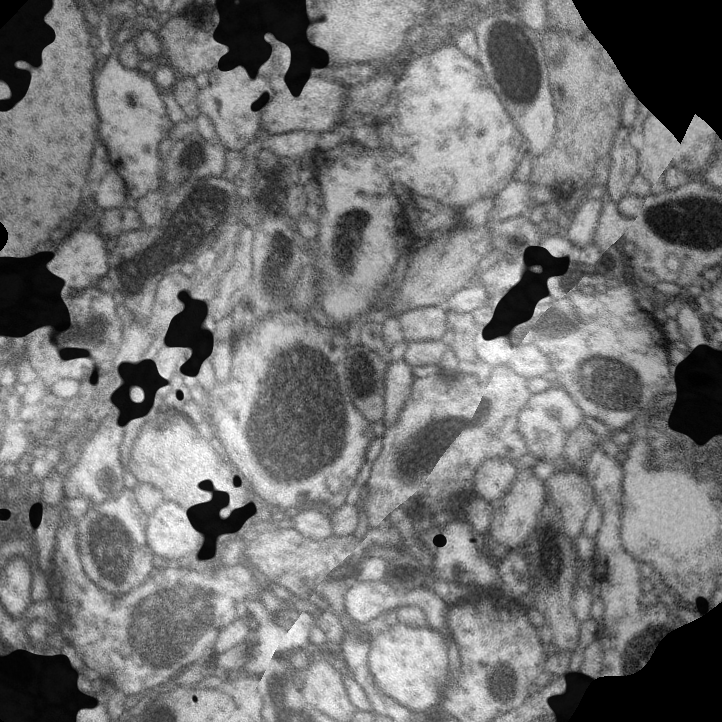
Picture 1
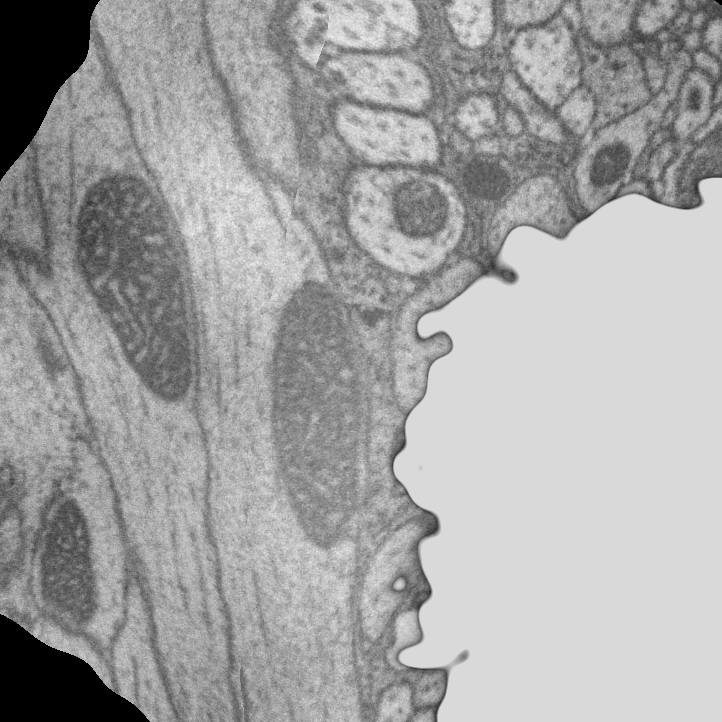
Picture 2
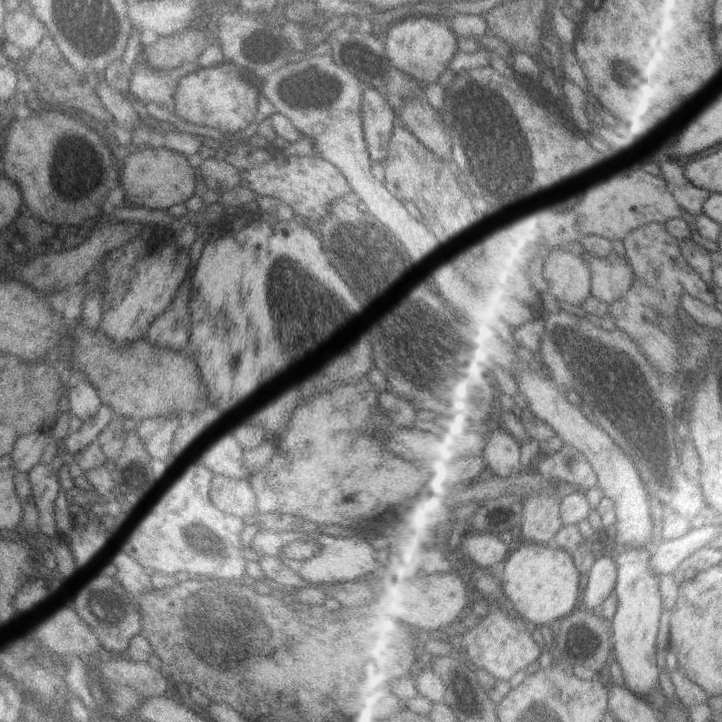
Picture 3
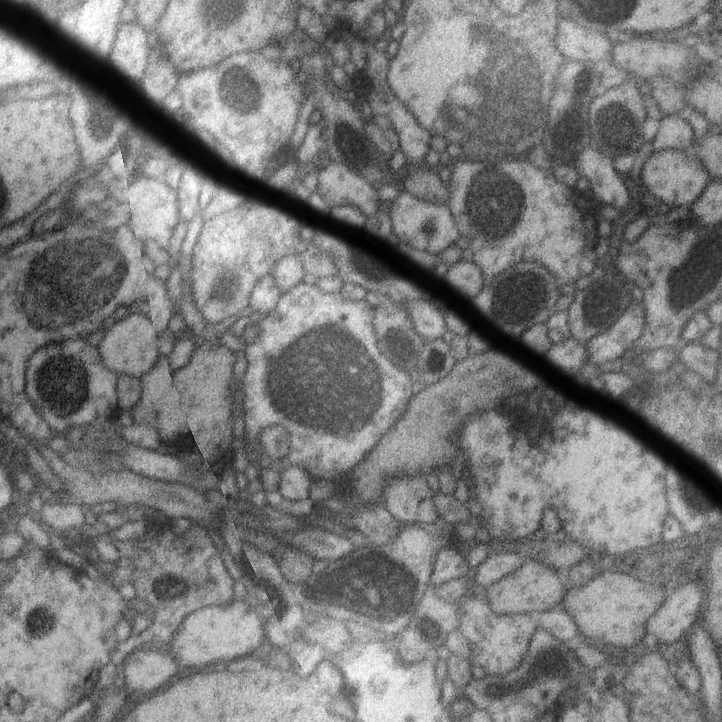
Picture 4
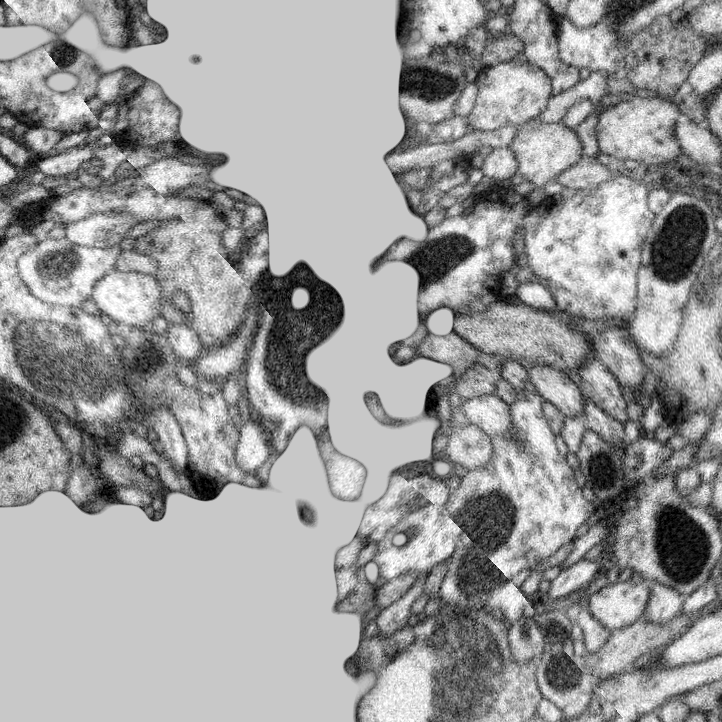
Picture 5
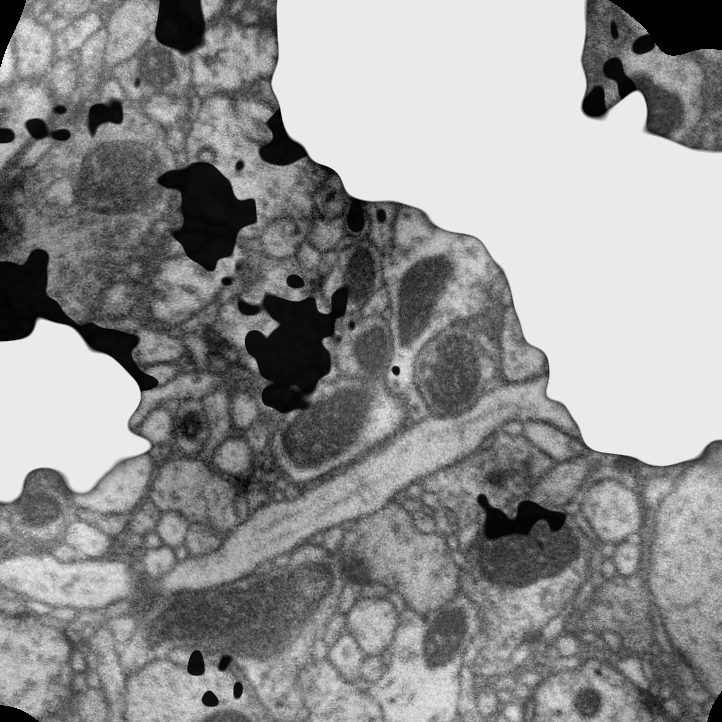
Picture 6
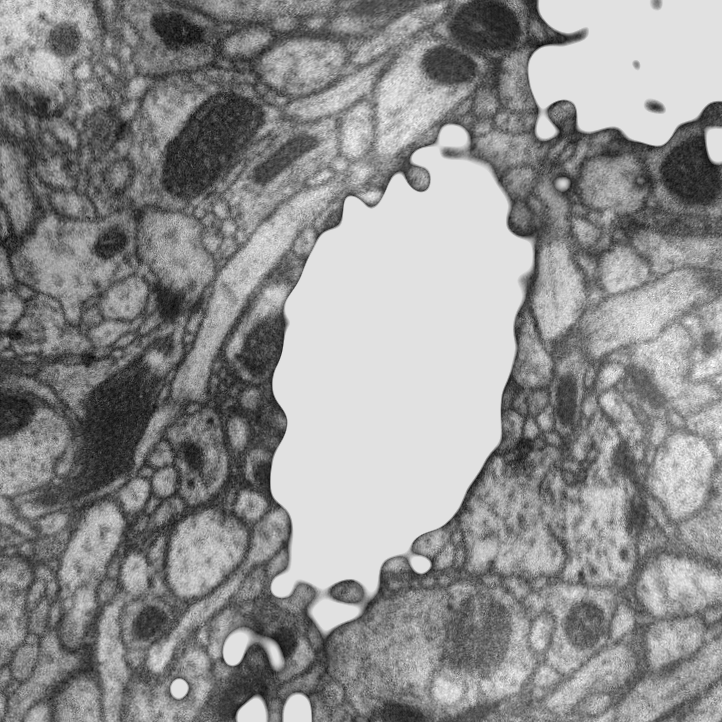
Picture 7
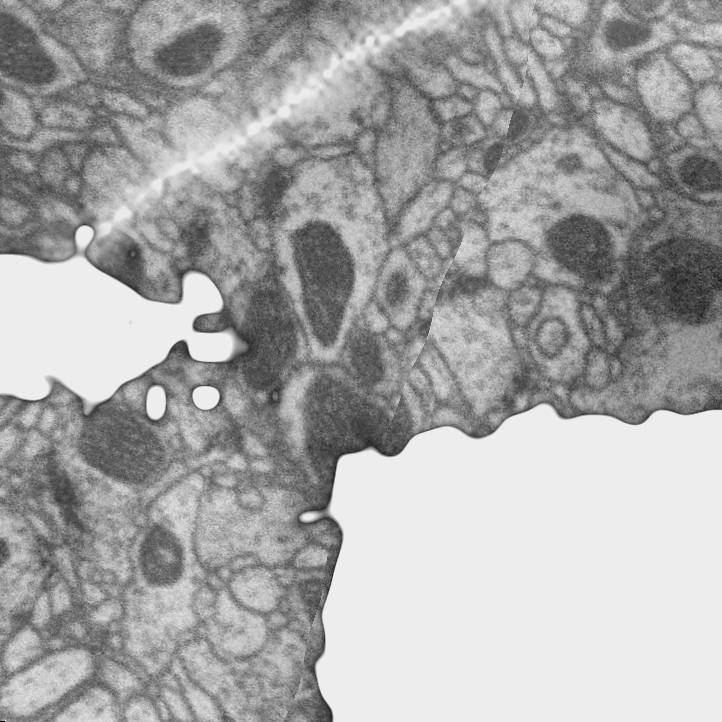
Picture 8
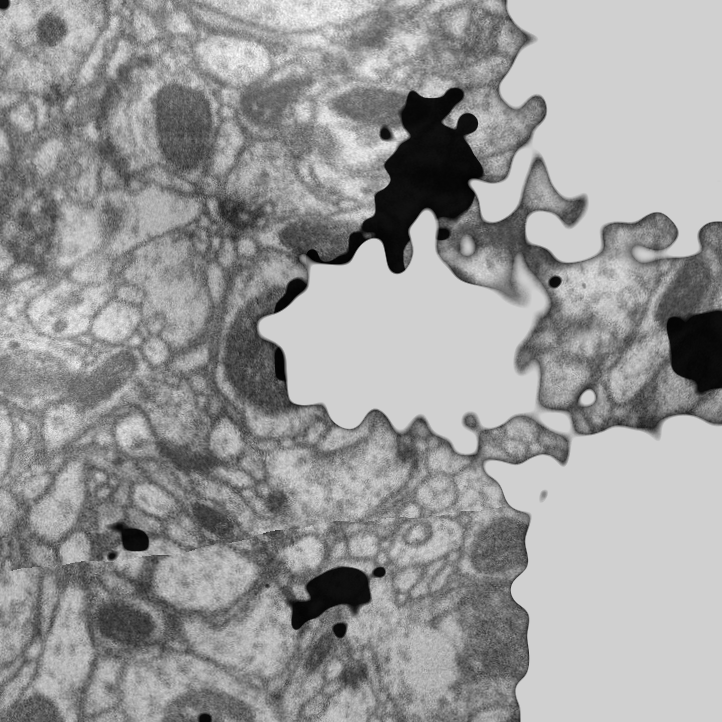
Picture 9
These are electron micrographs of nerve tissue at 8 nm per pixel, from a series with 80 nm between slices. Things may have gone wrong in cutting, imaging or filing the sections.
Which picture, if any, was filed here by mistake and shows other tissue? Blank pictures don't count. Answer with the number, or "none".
2

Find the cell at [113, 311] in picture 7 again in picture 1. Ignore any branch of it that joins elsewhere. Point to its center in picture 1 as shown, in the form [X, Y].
[173, 531]

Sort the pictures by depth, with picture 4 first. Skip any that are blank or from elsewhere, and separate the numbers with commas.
4, 1, 5, 9, 8, 3, 6, 7

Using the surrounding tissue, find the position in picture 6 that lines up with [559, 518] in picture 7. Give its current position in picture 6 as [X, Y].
[247, 114]

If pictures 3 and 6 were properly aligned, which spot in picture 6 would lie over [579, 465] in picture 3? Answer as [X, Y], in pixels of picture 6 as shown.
[212, 538]

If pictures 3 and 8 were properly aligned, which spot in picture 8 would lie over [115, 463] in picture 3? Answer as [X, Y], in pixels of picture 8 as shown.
[488, 139]

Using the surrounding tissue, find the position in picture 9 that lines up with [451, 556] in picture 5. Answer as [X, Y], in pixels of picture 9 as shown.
[458, 551]

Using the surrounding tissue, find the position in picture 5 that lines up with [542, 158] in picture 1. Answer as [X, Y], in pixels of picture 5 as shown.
[653, 347]

